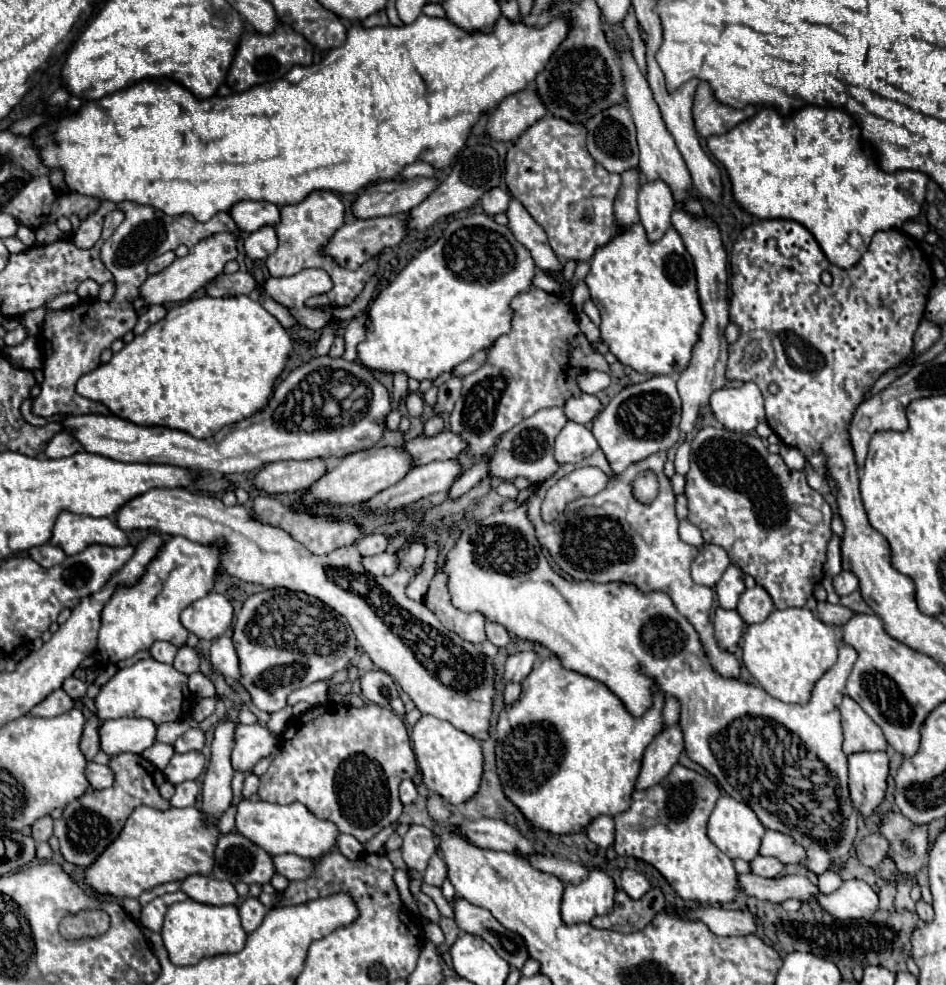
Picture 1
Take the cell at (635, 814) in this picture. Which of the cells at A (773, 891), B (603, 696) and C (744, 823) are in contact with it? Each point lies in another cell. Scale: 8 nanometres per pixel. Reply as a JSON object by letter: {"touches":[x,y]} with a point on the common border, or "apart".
{"A":{"touches":[736,885]},"B":{"touches":[629,805]},"C":{"touches":[709,837]}}

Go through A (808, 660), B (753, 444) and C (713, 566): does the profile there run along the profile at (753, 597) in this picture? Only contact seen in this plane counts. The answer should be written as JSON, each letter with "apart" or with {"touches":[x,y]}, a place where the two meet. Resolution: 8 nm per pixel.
{"A":{"touches":[762,620]},"B":{"touches":[767,594]},"C":"apart"}

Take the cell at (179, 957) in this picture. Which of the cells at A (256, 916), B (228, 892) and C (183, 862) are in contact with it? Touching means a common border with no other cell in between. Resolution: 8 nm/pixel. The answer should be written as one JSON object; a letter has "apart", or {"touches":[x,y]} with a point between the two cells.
{"A":{"touches":[240,920]},"B":{"touches":[211,904]},"C":"apart"}

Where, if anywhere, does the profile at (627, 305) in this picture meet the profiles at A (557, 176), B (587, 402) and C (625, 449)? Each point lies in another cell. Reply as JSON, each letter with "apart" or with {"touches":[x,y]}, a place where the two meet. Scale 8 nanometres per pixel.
{"A":{"touches":[602,244]},"B":"apart","C":{"touches":[662,374]}}

